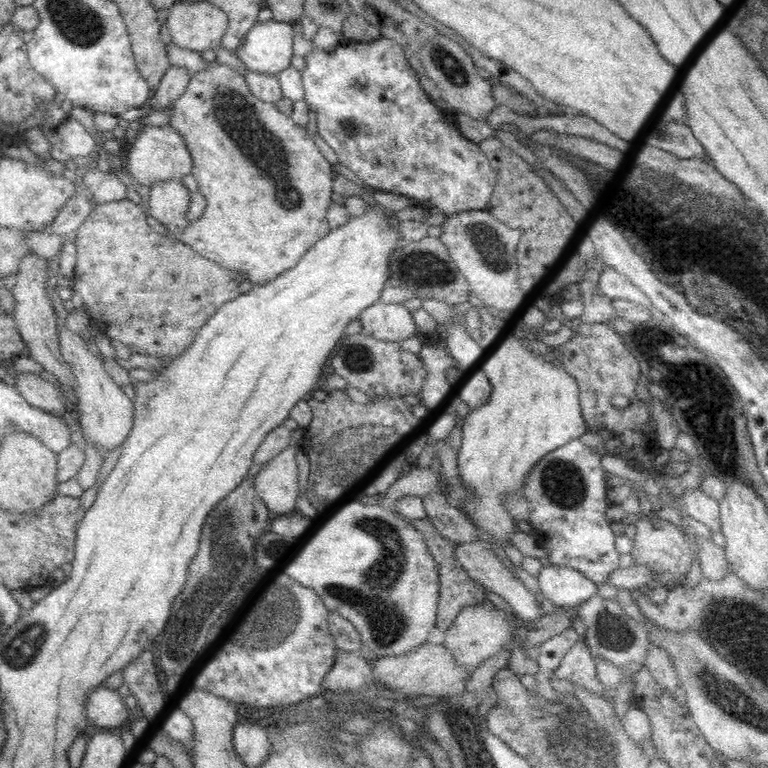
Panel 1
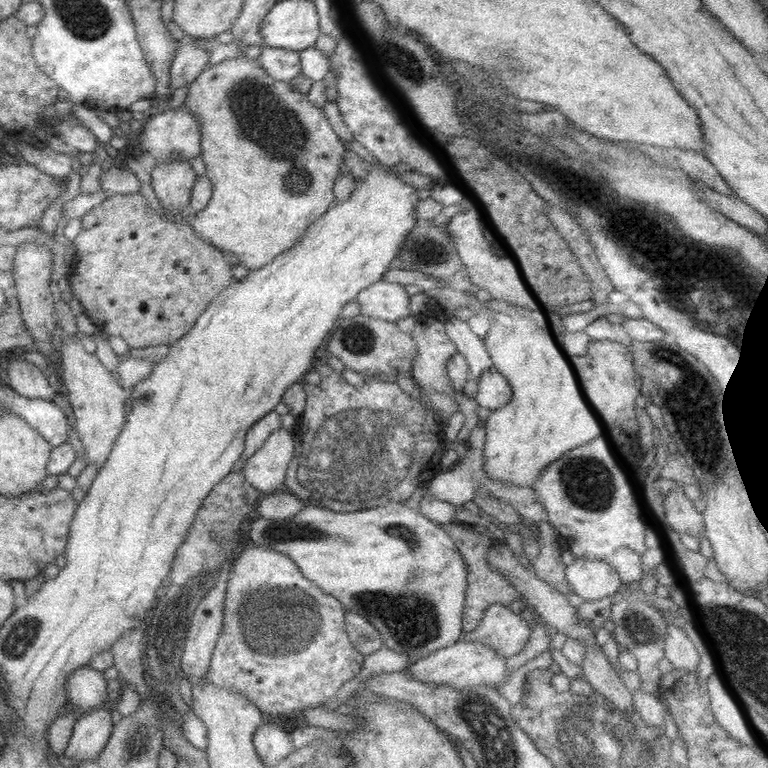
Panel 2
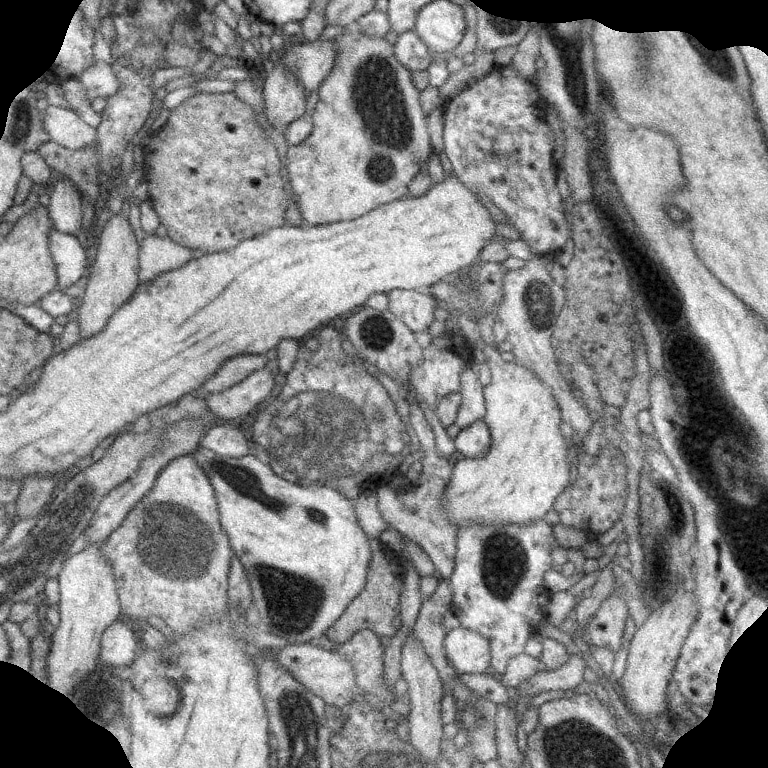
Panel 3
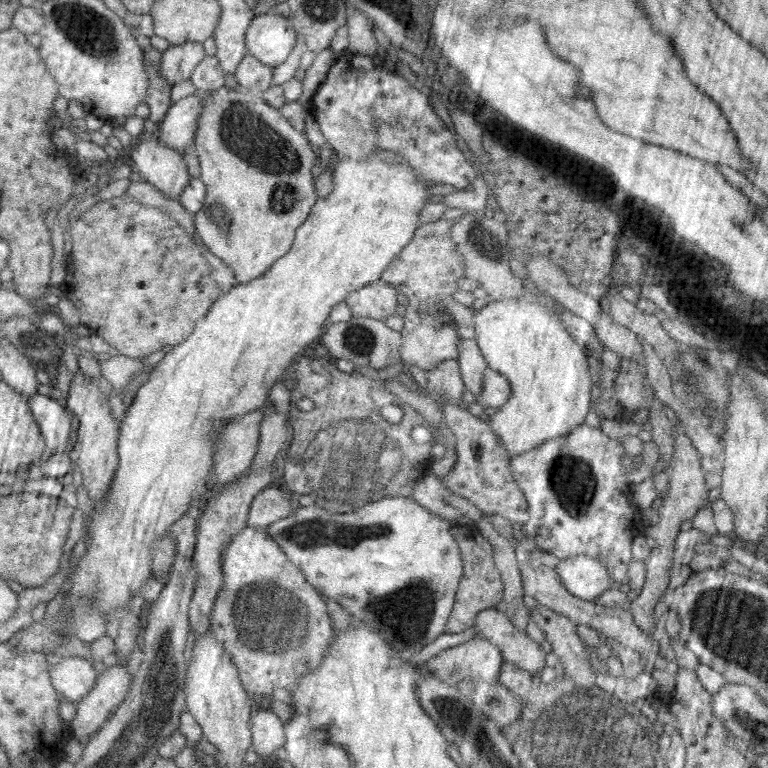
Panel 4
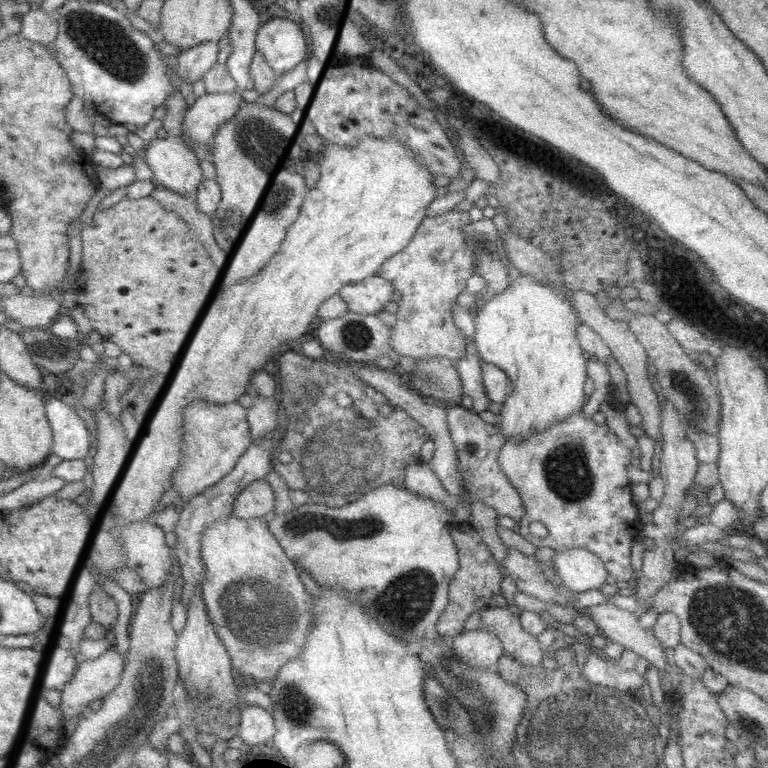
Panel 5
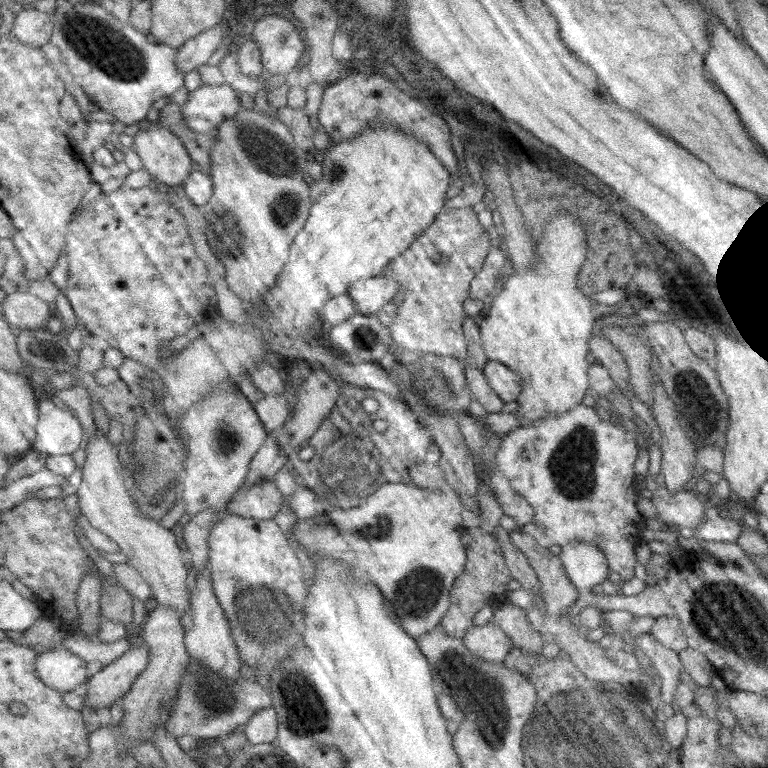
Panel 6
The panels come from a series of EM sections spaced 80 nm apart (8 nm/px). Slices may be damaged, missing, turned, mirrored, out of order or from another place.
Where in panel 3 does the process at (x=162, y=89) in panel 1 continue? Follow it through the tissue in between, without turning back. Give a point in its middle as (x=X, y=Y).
(x=350, y=6)

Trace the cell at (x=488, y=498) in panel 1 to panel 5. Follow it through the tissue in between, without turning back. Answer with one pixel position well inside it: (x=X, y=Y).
(x=529, y=331)

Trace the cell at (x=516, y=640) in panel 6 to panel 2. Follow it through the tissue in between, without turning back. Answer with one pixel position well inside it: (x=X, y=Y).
(x=505, y=633)

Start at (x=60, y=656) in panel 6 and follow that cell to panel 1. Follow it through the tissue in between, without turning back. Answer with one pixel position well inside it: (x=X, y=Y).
(x=107, y=708)

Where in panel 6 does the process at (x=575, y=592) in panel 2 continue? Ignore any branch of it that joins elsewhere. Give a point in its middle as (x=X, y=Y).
(x=586, y=567)

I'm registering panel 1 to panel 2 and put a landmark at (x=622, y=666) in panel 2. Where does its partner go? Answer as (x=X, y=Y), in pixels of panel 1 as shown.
(x=600, y=669)

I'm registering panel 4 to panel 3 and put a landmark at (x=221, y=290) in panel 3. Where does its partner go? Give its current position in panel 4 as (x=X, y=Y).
(x=196, y=376)

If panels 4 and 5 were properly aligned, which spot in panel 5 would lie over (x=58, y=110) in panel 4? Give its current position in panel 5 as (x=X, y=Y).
(x=69, y=115)

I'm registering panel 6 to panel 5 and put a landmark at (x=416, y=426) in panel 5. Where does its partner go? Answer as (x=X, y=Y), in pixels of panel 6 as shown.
(x=423, y=429)

